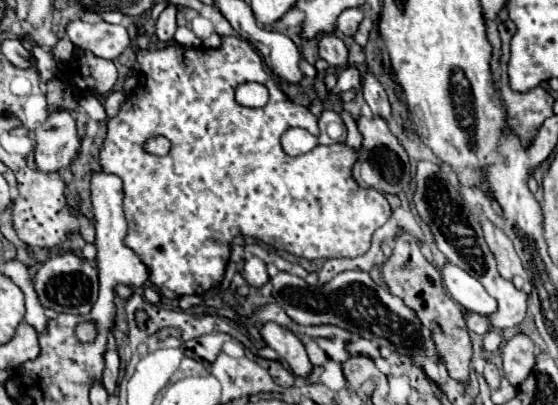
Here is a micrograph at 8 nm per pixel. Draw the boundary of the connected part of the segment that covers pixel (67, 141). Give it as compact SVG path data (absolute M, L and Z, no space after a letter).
M52 111L36 131L36 165L44 173L56 173L72 163L80 147L76 135L76 115Z

